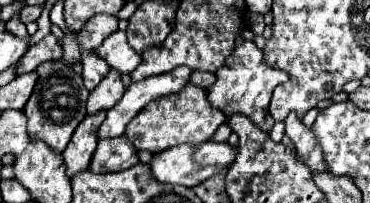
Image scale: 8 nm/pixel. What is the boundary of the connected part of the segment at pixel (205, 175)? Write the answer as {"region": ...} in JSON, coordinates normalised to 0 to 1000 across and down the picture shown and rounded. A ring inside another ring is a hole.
{"region":[[[562,700],[562,709],[541,709],[541,729],[508,729],[503,709],[486,729],[454,729],[454,749],[427,749],[411,759],[405,788],[405,837],[416,857],[422,887],[432,897],[454,897],[454,906],[486,906],[486,916],[530,916],[551,887],[562,887],[568,867],[600,847],[616,808],[632,798],[643,729],[616,719],[611,700],[584,709],[584,700]]]}

